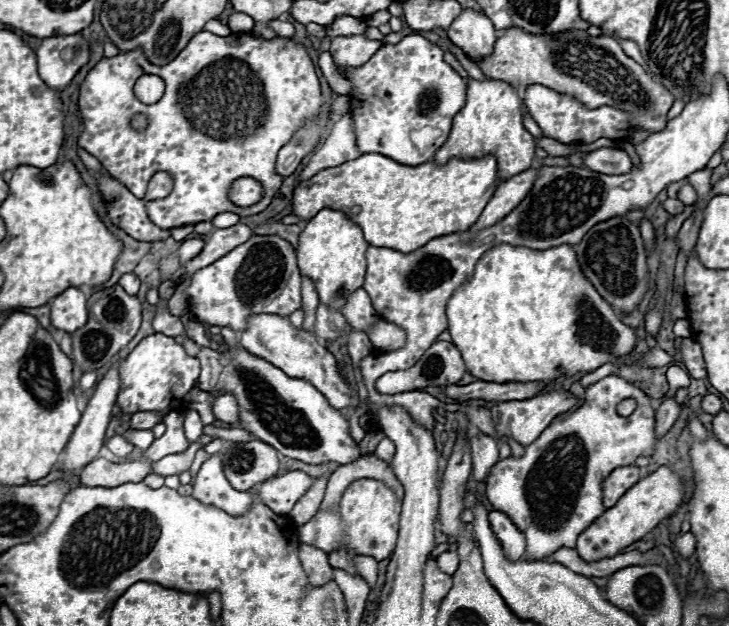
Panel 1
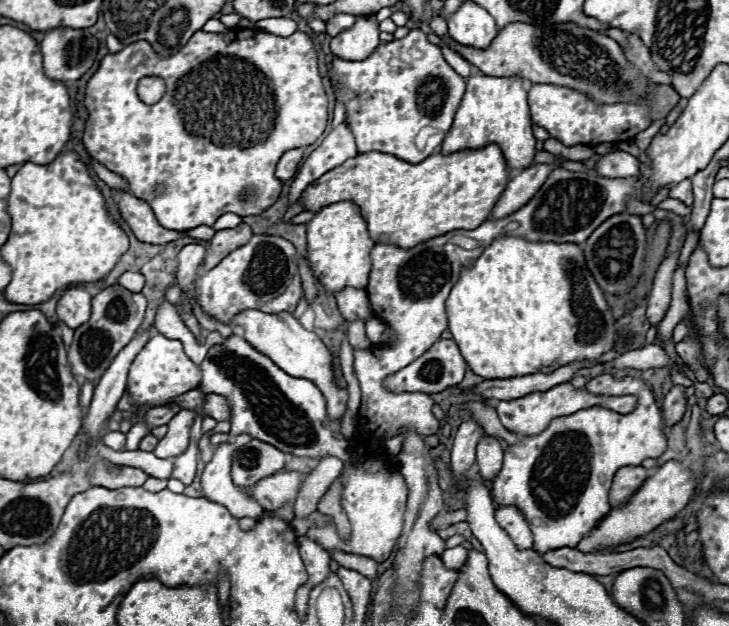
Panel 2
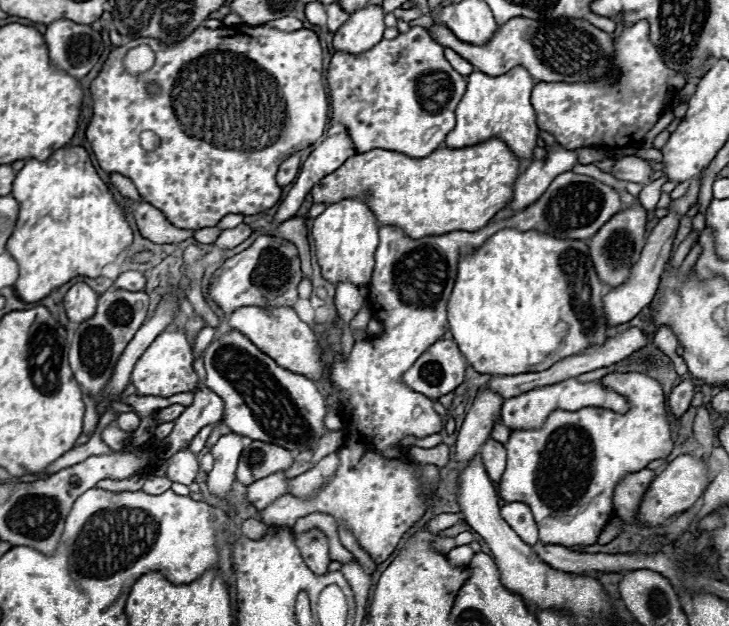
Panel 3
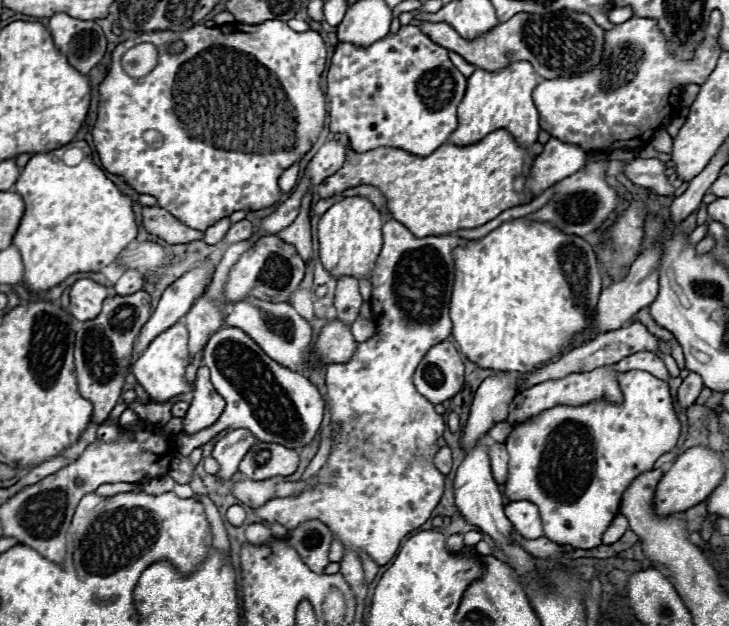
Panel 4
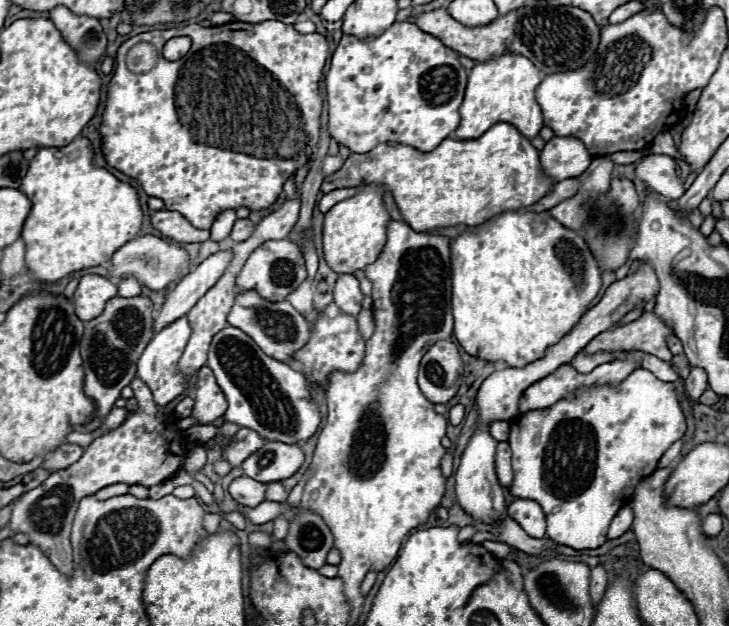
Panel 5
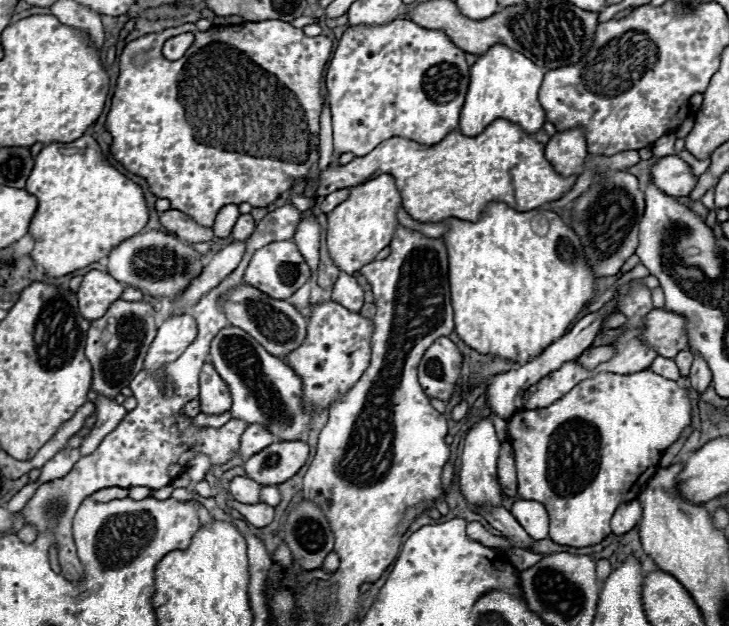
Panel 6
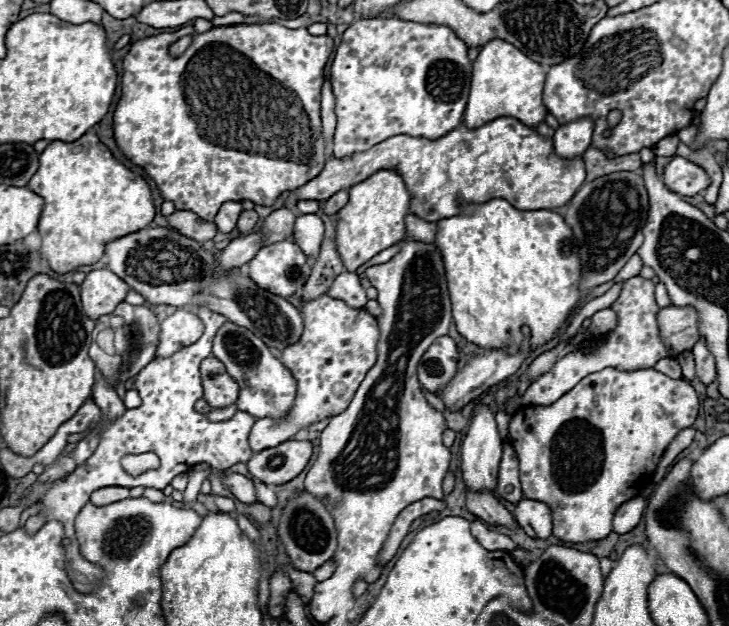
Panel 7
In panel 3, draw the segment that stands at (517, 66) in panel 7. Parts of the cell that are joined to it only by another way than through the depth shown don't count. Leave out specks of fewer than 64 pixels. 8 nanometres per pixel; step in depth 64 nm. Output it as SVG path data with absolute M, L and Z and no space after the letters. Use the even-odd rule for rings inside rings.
M514 68L508 74L502 74L498 78L492 78L488 74L482 72L472 72L468 76L468 88L464 98L460 100L458 108L456 108L456 126L452 132L448 132L446 136L446 146L474 146L474 142L486 142L486 138L502 138L502 142L506 142L506 146L510 146L510 150L514 150L514 154L518 154L518 160L532 160L532 152L536 148L536 134L538 134L538 126L536 126L536 116L534 116L534 108L530 104L530 92L534 88L534 78L522 68Z

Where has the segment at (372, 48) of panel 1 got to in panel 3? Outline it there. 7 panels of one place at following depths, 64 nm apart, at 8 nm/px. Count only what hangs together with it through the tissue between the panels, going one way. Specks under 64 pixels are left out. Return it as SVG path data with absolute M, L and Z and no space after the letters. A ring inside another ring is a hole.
M366 6L354 14L350 20L334 34L334 50L344 54L364 54L382 40L386 26L380 6Z

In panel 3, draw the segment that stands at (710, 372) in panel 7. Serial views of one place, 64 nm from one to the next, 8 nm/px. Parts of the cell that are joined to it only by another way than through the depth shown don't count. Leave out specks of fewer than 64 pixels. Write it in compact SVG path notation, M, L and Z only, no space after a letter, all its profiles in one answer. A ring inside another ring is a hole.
M684 380L680 382L668 396L666 404L668 404L668 410L670 410L670 416L674 418L680 418L688 408L690 408L690 400L694 396L694 388L696 388L696 382L694 380Z

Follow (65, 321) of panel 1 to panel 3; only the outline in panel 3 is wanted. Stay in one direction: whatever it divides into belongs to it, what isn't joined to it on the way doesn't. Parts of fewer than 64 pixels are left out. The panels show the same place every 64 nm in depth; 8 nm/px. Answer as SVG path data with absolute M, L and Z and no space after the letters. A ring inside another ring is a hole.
M78 282L74 284L66 296L64 296L64 312L70 322L86 322L86 318L92 318L96 312L98 292L94 292L88 284Z

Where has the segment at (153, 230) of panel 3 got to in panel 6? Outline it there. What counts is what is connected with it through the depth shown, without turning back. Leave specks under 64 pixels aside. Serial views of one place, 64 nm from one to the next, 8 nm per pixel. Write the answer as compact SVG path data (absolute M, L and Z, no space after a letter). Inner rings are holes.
M166 210L158 216L158 222L162 226L162 230L166 230L168 234L174 234L176 238L182 238L184 242L196 244L196 242L210 242L214 238L212 228L204 228L198 226L192 218L188 218L186 214L178 212L178 210Z

